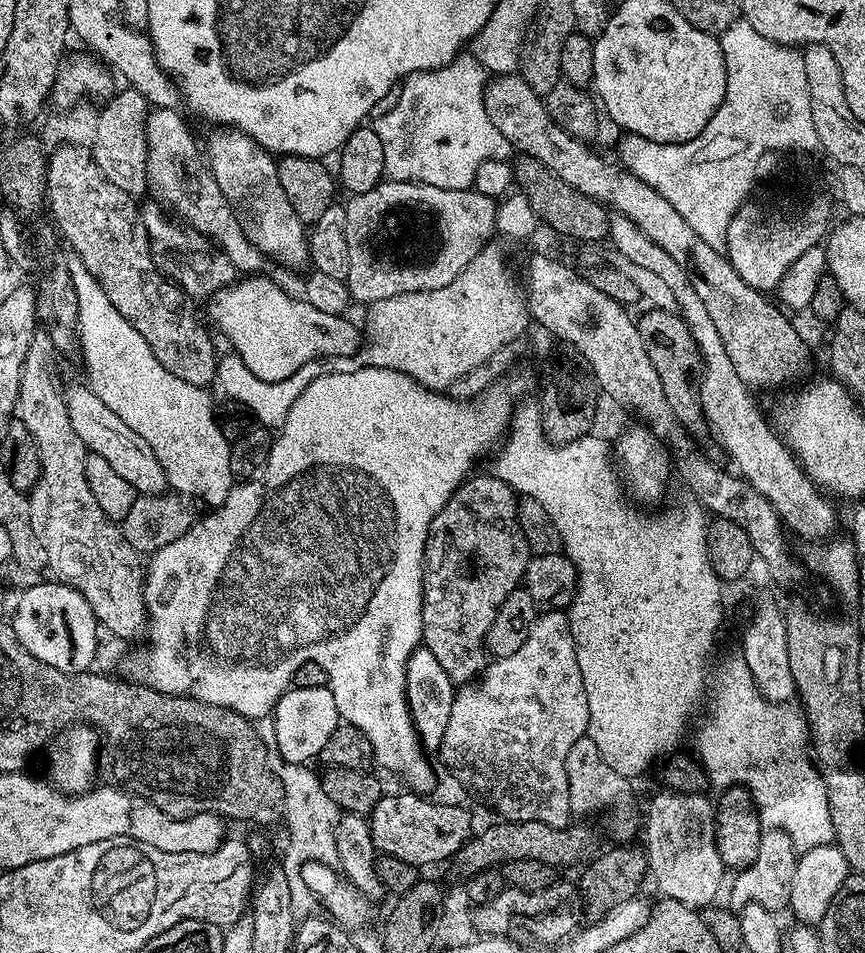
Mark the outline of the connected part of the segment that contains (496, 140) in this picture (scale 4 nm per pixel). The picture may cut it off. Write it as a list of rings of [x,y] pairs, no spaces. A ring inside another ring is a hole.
[[[471,54],[455,56],[441,68],[431,68],[429,72],[412,72],[404,77],[398,88],[398,108],[390,110],[382,119],[383,131],[386,133],[382,142],[385,177],[439,189],[466,189],[471,187],[482,162],[509,159],[514,152],[512,144],[486,114],[485,83],[486,71]]]

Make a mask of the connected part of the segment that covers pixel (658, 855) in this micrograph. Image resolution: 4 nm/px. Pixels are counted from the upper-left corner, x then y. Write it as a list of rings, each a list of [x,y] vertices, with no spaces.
[[[660,790],[660,793],[648,804],[648,817],[642,820],[643,847],[648,853],[648,871],[650,880],[656,883],[661,897],[677,900],[686,906],[704,910],[713,903],[720,892],[720,883],[724,880],[726,869],[722,858],[718,858],[716,845],[716,810],[713,801],[707,800],[704,794],[686,794],[671,790]]]

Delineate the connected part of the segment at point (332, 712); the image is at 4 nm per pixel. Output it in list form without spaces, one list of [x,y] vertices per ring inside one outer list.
[[[293,688],[283,692],[270,717],[280,757],[286,762],[308,764],[319,757],[322,746],[340,723],[334,694],[327,688]]]

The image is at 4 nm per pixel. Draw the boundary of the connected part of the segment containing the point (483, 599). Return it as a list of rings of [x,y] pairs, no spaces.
[[[476,474],[465,480],[460,489],[450,497],[446,502],[446,506],[442,506],[442,510],[434,518],[434,522],[428,531],[428,540],[424,543],[424,601],[422,602],[422,634],[424,638],[422,644],[423,647],[430,650],[430,654],[434,654],[434,658],[438,658],[439,664],[442,665],[442,670],[446,670],[446,674],[452,679],[453,685],[471,684],[484,671],[486,667],[486,649],[484,646],[486,634],[490,630],[490,626],[496,617],[496,611],[502,606],[502,602],[506,602],[506,598],[515,588],[521,587],[524,571],[533,555],[534,553],[530,550],[524,528],[520,525],[518,493],[494,474],[488,474],[488,476]]]

